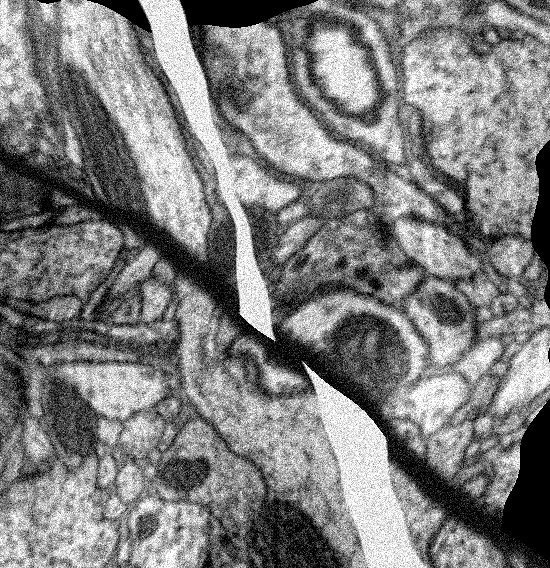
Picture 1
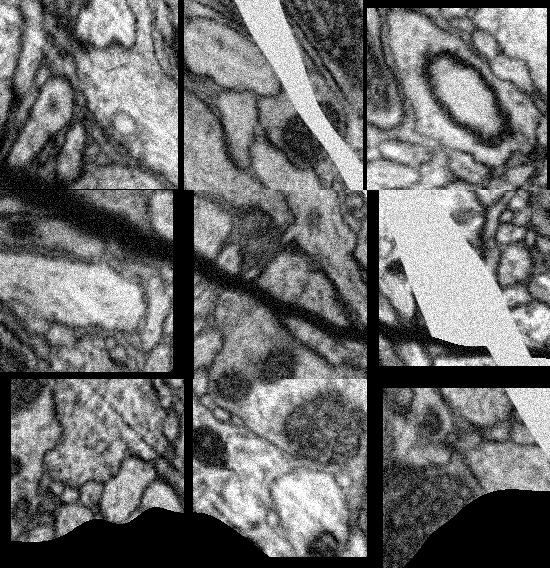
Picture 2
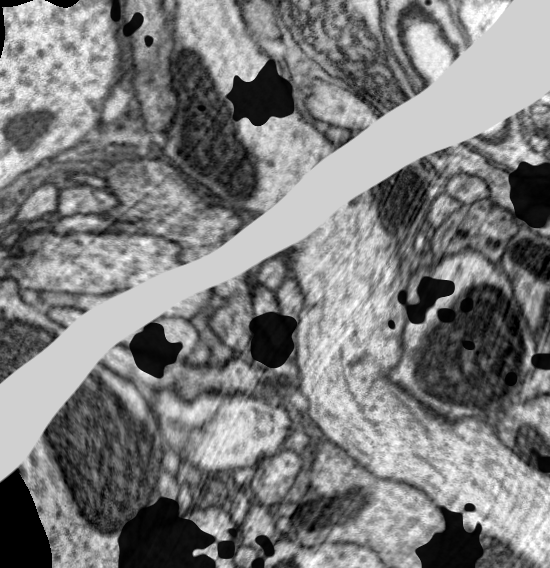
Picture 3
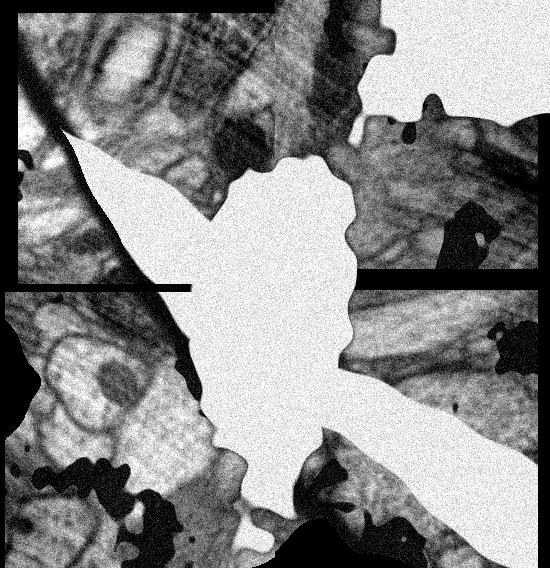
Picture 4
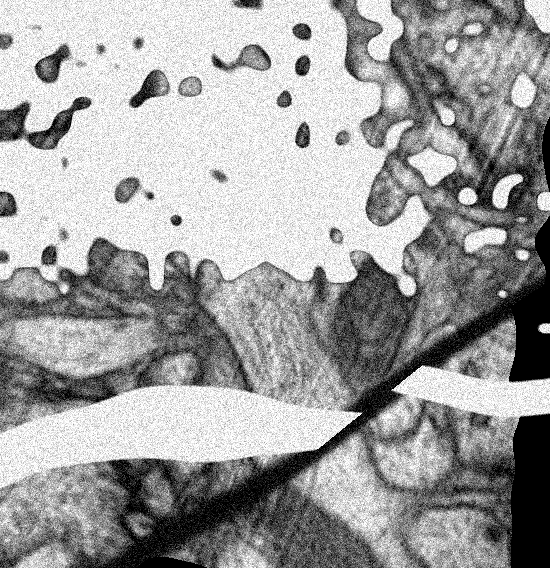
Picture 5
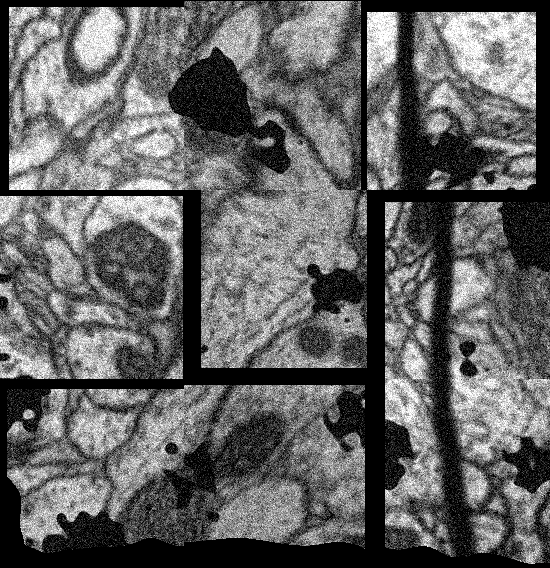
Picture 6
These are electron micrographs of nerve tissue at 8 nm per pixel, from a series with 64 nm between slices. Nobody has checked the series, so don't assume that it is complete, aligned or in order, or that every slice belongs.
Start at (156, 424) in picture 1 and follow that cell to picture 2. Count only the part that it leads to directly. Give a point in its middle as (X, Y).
(203, 350)

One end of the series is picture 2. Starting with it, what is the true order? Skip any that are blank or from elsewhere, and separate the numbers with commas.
2, 6, 5, 4, 3, 1

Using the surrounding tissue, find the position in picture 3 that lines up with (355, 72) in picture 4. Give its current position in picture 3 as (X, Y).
(183, 140)

